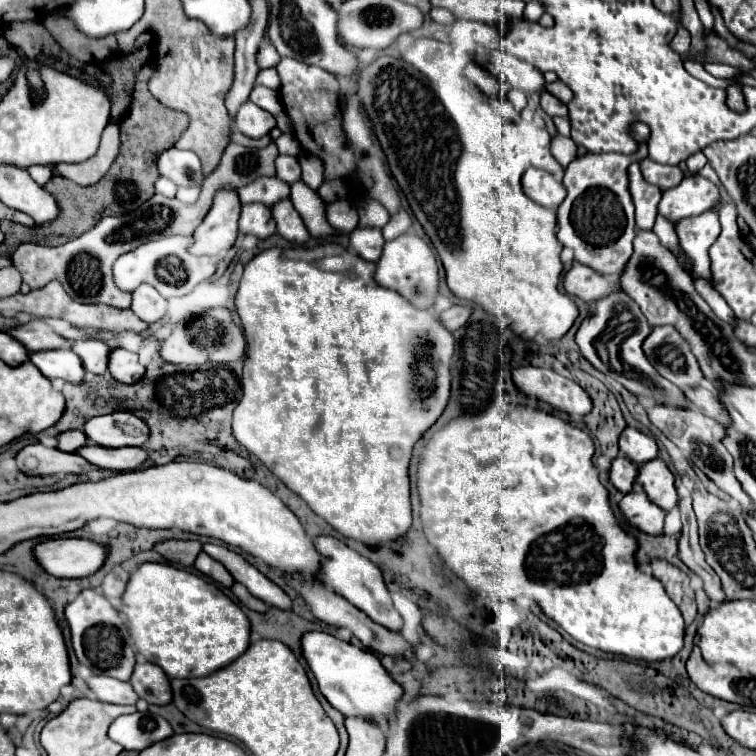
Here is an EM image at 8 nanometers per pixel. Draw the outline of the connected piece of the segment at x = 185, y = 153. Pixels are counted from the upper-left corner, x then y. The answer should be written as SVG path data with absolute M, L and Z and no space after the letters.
M165 150L157 160L159 174L175 182L177 186L199 186L203 182L201 160L191 150Z

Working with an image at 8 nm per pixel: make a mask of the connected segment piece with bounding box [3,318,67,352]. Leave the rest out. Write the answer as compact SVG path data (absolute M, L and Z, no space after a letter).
M29 320L25 324L13 326L11 330L3 330L11 334L17 342L21 342L29 352L37 350L53 350L53 348L63 348L67 340L59 334L55 334L47 324L43 326L43 320Z

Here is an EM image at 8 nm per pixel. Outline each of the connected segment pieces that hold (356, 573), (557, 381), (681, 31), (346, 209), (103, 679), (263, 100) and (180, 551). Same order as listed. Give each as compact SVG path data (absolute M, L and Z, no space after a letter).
M333 536L315 538L315 548L317 548L319 554L325 556L325 562L321 564L321 570L323 570L323 580L325 580L327 586L331 586L337 594L347 598L361 612L365 612L373 622L385 626L391 632L401 632L403 620L391 604L391 596L389 596L389 590L383 582L381 570L371 560L367 560L365 556L361 556L359 552L355 552L345 542L341 542L339 538L333 538Z
M523 366L513 372L513 382L521 394L545 402L569 416L585 416L591 410L587 392L573 380L563 378L553 370Z
M681 24L677 26L677 34L675 34L673 42L671 42L671 48L673 48L677 54L685 54L685 52L691 48L691 34L689 34Z
M339 200L339 202L327 204L327 220L335 230L345 232L345 234L353 232L359 224L357 210L349 200Z
M93 676L89 680L89 688L93 690L97 700L109 704L135 704L139 700L129 682L121 682L109 676Z
M255 86L251 90L251 96L249 100L257 106L261 106L263 110L271 112L273 116L279 114L283 110L283 104L281 104L281 98L279 98L279 92L277 90L271 90L271 88L265 88L265 86Z
M165 540L155 544L155 550L169 562L175 562L183 568L193 566L197 554L201 552L201 542L197 540Z

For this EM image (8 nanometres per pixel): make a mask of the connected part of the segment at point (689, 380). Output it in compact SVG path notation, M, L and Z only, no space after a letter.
M653 326L651 334L643 340L643 352L663 378L683 390L703 382L695 356L673 326Z

